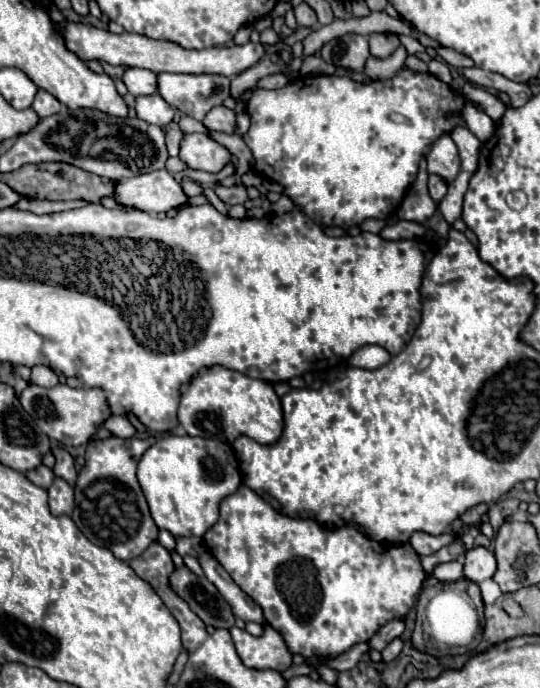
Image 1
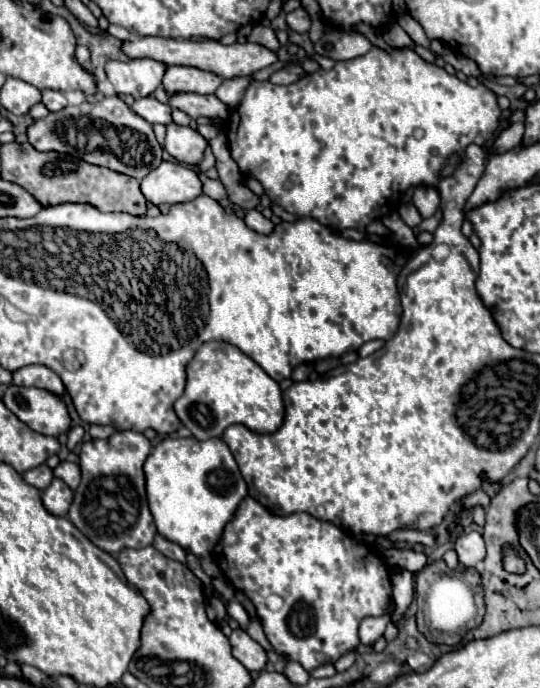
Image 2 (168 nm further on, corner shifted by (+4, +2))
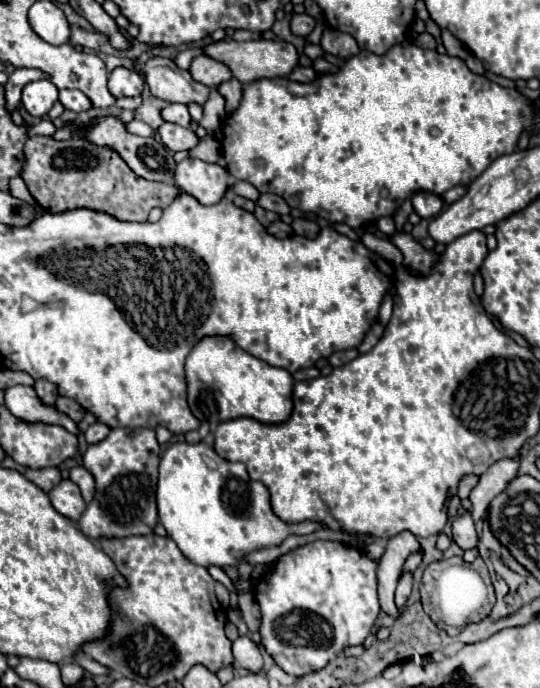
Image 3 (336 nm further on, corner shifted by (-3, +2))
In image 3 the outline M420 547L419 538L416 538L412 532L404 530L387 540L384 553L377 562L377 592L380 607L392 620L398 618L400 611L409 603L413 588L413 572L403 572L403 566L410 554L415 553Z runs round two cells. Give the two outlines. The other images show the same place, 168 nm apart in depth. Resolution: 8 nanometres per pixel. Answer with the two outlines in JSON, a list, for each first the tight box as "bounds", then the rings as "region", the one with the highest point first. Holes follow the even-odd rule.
[{"bounds":[377,530,419,620],"region":[[[404,530],[387,540],[382,557],[377,562],[377,592],[381,610],[395,620],[400,614],[395,604],[395,591],[403,566],[411,553],[419,549],[419,538]]]},{"bounds":[395,572,413,611],"region":[[[403,572],[398,578],[395,591],[395,604],[398,610],[402,611],[406,604],[409,603],[410,593],[413,584],[413,572]]]}]

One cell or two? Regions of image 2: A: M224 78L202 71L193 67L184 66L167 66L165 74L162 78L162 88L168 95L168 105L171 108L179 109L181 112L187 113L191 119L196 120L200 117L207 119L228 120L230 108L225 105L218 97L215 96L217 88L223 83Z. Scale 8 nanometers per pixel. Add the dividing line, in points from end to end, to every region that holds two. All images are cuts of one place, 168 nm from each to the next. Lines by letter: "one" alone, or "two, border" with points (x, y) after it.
A: two, border (214, 94), (198, 95), (195, 92), (179, 92), (176, 95), (168, 96)

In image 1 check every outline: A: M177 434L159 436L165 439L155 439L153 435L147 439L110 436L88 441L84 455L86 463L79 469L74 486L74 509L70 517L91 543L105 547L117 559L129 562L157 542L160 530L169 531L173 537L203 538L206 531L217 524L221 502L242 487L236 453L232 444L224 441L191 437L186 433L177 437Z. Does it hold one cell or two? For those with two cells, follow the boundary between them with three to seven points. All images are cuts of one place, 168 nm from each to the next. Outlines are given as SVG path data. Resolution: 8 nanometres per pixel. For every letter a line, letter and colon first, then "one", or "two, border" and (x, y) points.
A: two, border (155, 439), (140, 456), (136, 477), (149, 509), (150, 517), (159, 530)

